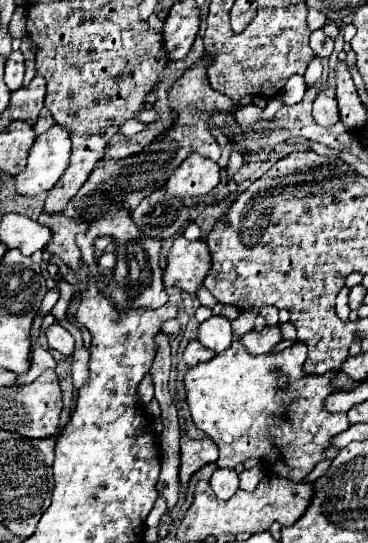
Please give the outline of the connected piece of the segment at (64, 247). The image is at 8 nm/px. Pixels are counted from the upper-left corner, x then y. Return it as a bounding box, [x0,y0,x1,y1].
[38,213,88,273]

